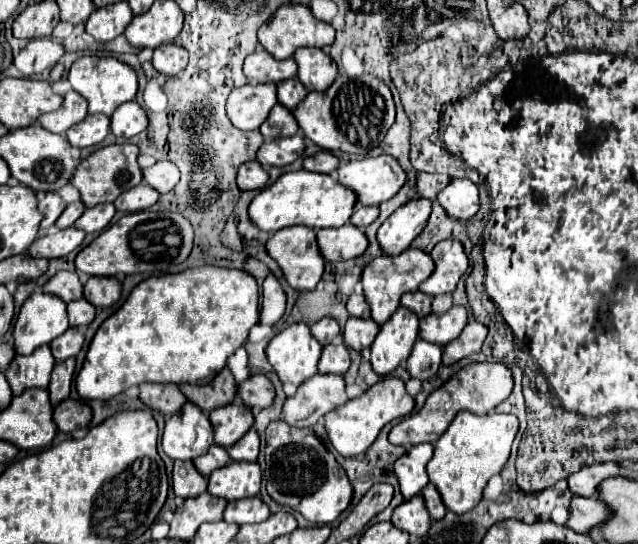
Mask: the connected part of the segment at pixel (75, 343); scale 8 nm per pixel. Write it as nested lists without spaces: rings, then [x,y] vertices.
[[[67,329],[63,335],[51,341],[51,353],[57,361],[65,361],[69,357],[75,357],[81,351],[81,345],[83,345],[83,333],[79,329]]]

